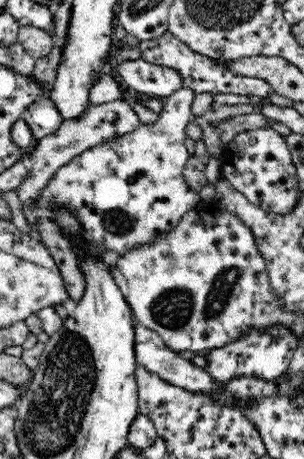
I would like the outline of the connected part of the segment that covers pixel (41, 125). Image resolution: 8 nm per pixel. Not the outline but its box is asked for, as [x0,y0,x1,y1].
[21,96,63,141]

